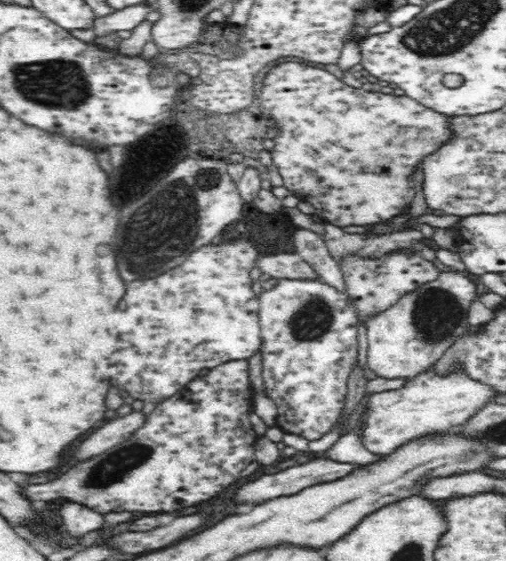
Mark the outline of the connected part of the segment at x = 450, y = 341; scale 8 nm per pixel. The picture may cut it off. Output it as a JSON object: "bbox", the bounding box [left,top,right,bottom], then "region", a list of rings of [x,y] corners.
{"bbox":[366,270,479,379],"region":[[[455,270],[441,271],[435,281],[424,283],[415,291],[398,299],[386,311],[381,311],[376,317],[366,323],[367,330],[367,367],[383,379],[413,379],[429,370],[434,363],[443,357],[459,338],[469,332],[468,313],[473,301],[479,300],[475,281],[469,281],[465,275]]]}

